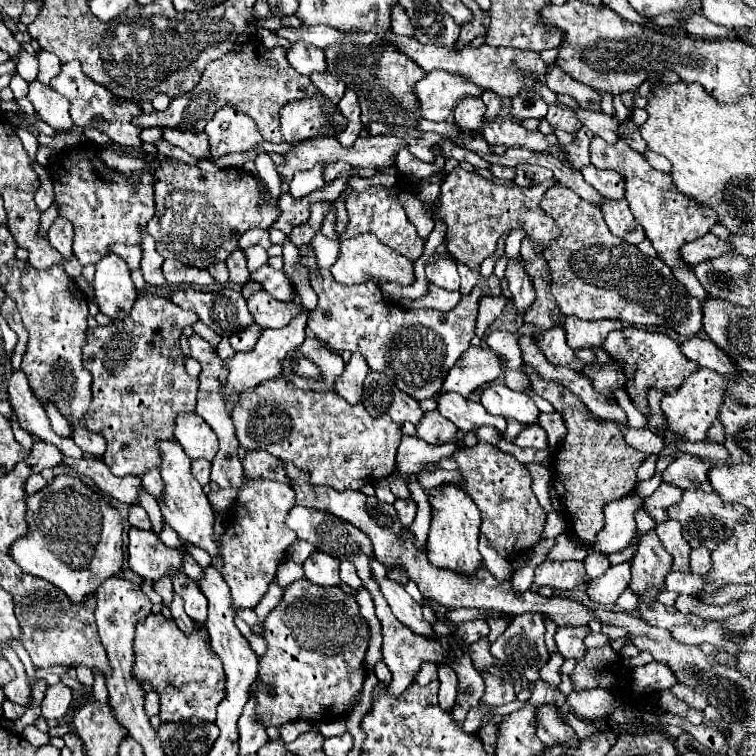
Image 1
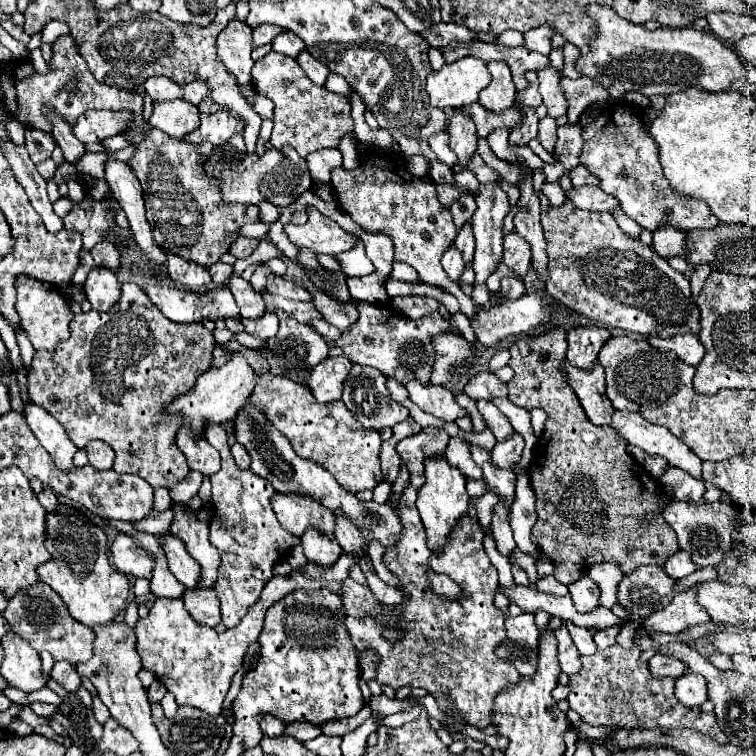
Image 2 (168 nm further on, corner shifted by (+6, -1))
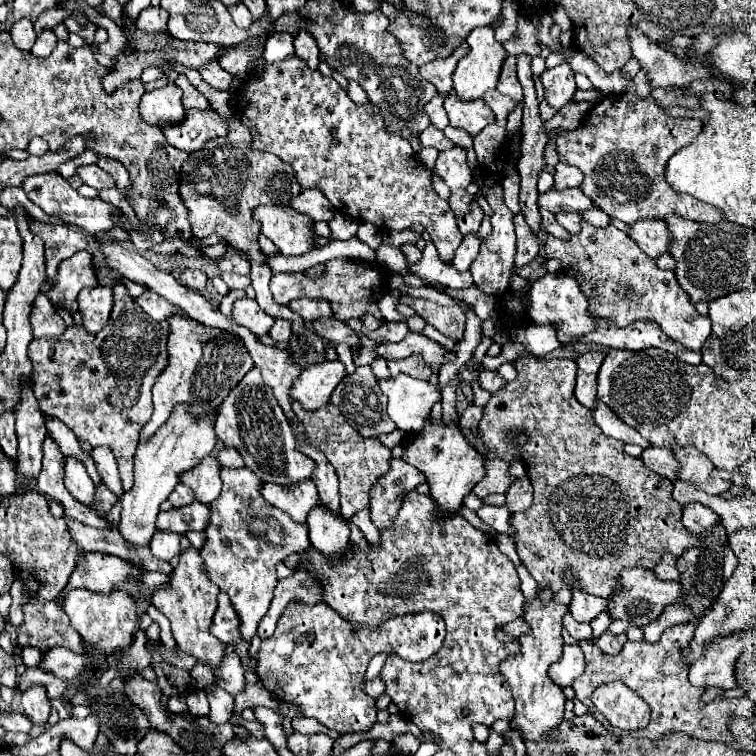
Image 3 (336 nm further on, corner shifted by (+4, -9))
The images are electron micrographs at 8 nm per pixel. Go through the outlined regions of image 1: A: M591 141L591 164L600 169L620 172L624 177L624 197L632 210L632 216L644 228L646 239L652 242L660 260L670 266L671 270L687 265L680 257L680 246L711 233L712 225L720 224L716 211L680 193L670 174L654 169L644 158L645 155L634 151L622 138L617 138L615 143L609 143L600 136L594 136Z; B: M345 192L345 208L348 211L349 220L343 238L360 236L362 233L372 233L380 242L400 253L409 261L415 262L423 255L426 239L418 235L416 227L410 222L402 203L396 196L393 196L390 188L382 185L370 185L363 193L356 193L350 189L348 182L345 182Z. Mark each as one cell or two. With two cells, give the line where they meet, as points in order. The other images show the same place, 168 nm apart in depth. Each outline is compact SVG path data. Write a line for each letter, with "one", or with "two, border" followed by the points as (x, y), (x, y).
A: one
B: one

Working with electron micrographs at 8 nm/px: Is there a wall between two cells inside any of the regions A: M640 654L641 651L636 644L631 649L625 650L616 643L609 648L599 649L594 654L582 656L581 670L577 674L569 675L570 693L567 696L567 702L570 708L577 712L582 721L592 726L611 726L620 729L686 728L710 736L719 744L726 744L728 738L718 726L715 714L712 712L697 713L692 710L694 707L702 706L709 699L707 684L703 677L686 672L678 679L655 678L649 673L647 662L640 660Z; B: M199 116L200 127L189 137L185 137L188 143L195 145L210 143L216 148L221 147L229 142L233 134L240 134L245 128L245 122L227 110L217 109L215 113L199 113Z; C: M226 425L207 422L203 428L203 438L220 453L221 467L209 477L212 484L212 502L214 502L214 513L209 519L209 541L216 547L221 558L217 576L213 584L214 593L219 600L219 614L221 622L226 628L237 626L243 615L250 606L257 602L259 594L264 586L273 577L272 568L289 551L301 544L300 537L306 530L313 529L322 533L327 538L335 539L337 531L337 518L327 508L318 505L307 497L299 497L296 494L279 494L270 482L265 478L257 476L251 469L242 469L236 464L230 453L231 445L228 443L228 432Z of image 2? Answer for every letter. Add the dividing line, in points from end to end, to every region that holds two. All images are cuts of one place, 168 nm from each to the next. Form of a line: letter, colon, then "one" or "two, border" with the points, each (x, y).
A: two, border (675, 679), (675, 697), (691, 709)
B: one
C: two, border (276, 493), (270, 500), (275, 518), (287, 531), (299, 537)

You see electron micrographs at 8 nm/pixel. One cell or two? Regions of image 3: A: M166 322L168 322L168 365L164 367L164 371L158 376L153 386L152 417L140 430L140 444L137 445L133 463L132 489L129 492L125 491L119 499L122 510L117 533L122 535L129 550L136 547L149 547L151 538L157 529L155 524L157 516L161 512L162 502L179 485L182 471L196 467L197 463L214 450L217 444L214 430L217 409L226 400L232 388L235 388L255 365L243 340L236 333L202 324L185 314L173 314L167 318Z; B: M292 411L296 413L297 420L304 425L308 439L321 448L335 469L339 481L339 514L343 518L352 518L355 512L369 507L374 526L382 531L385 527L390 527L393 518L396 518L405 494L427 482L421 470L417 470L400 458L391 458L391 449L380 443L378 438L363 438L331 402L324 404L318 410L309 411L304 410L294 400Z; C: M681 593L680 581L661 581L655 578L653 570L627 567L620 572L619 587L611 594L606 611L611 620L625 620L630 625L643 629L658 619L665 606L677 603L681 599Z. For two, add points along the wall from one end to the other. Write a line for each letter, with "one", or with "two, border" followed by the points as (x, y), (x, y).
A: two, border (214, 415), (192, 416), (182, 404), (177, 404), (155, 434), (149, 440), (140, 444)
B: two, border (391, 458), (388, 469), (369, 490), (369, 506)
C: one

